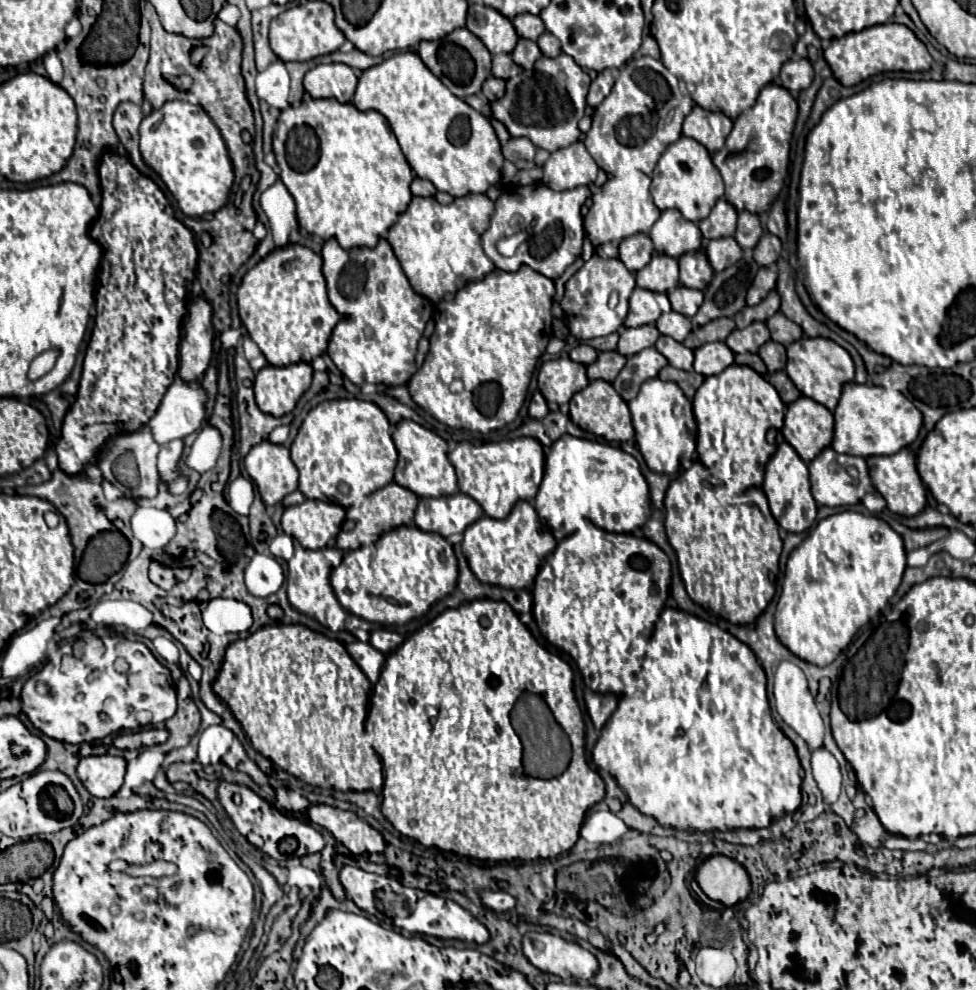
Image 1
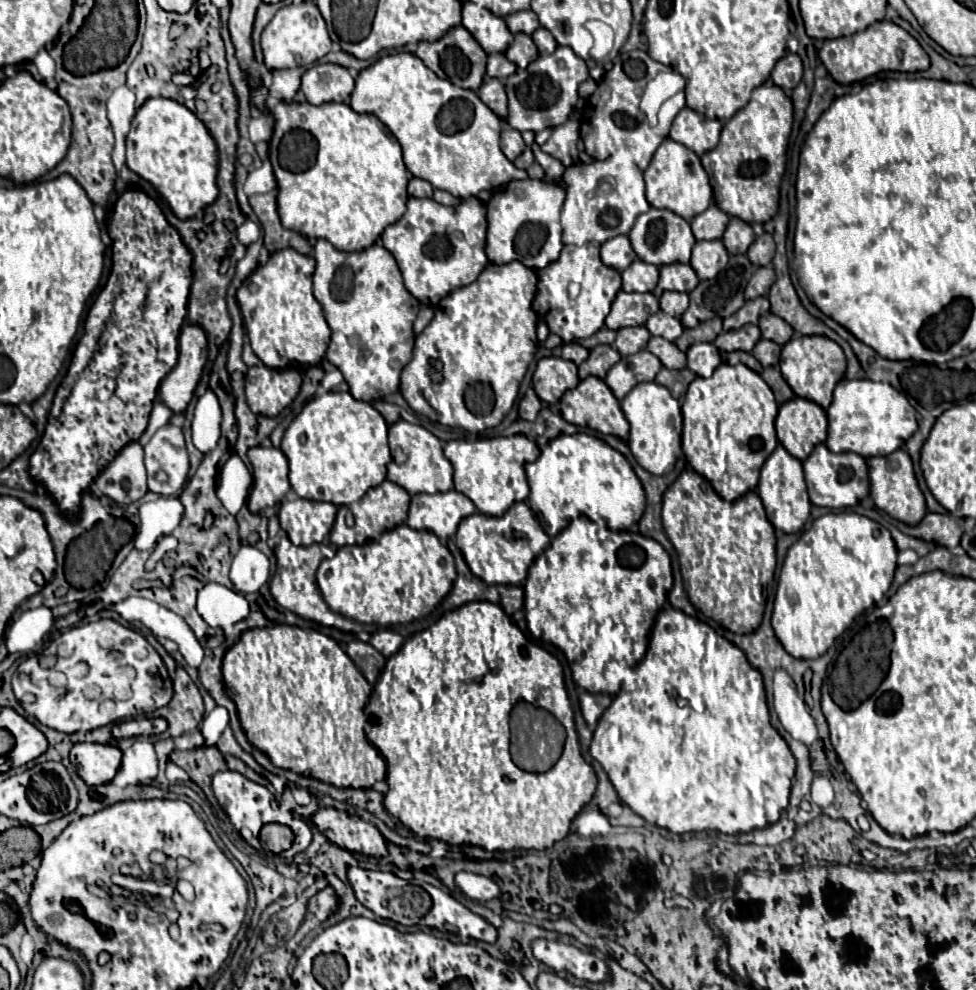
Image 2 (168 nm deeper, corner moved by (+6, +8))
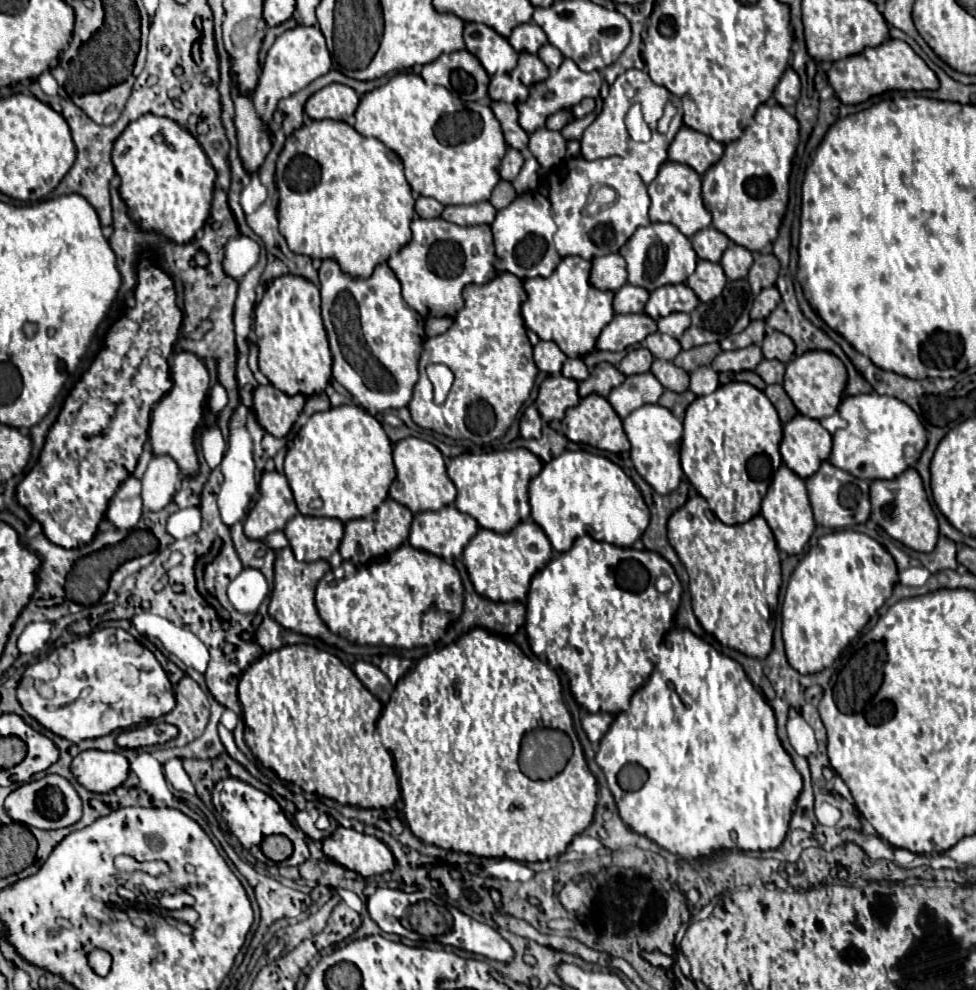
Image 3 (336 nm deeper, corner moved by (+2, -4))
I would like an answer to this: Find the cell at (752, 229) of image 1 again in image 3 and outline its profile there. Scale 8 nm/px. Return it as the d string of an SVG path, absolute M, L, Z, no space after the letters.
M731 242L727 246L727 250L723 252L723 258L721 258L721 266L727 274L729 280L739 280L739 278L745 278L749 268L753 264L753 254L751 250Z

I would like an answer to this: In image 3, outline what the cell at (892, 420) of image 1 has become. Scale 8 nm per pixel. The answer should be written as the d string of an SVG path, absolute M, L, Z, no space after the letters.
M875 392L847 396L839 406L839 416L847 422L847 428L833 434L833 450L829 462L863 480L891 480L899 476L905 468L917 462L927 444L925 428L919 416L893 396L881 396Z

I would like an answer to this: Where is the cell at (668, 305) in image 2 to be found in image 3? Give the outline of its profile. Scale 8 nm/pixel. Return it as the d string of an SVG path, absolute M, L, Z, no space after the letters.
M671 312L671 316L663 316L657 322L659 332L669 334L673 338L679 338L685 332L685 328L689 328L689 324L691 324L691 318L685 312Z

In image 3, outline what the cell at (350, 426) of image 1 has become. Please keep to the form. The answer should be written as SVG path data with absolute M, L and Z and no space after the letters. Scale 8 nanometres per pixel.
M345 404L345 406L329 408L327 412L317 412L317 414L313 414L313 416L307 420L307 424L297 432L297 436L295 436L295 440L293 440L293 446L289 448L289 452L287 452L287 456L285 456L285 476L287 476L289 484L291 484L291 490L293 490L293 496L295 496L295 502L297 502L299 512L305 514L305 516L329 516L329 518L339 518L339 520L344 523L343 536L345 536L345 522L351 522L351 530L361 530L363 524L369 524L369 522L371 522L371 514L374 514L375 508L387 498L389 486L391 486L391 482L395 480L392 446L391 440L387 438L385 430L383 430L381 424L377 422L377 418L369 416L361 406L355 406L355 404L349 404L349 406L347 406L347 404Z

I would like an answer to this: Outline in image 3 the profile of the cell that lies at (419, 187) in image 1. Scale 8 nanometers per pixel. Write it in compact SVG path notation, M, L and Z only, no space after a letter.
M419 196L415 202L415 210L421 218L439 218L443 212L443 204L439 204L435 198Z

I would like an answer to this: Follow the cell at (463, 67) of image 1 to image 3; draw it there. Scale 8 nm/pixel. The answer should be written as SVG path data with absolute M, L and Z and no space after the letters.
M467 50L441 54L437 60L423 66L421 76L427 84L443 86L465 102L483 100L487 96L489 74Z

